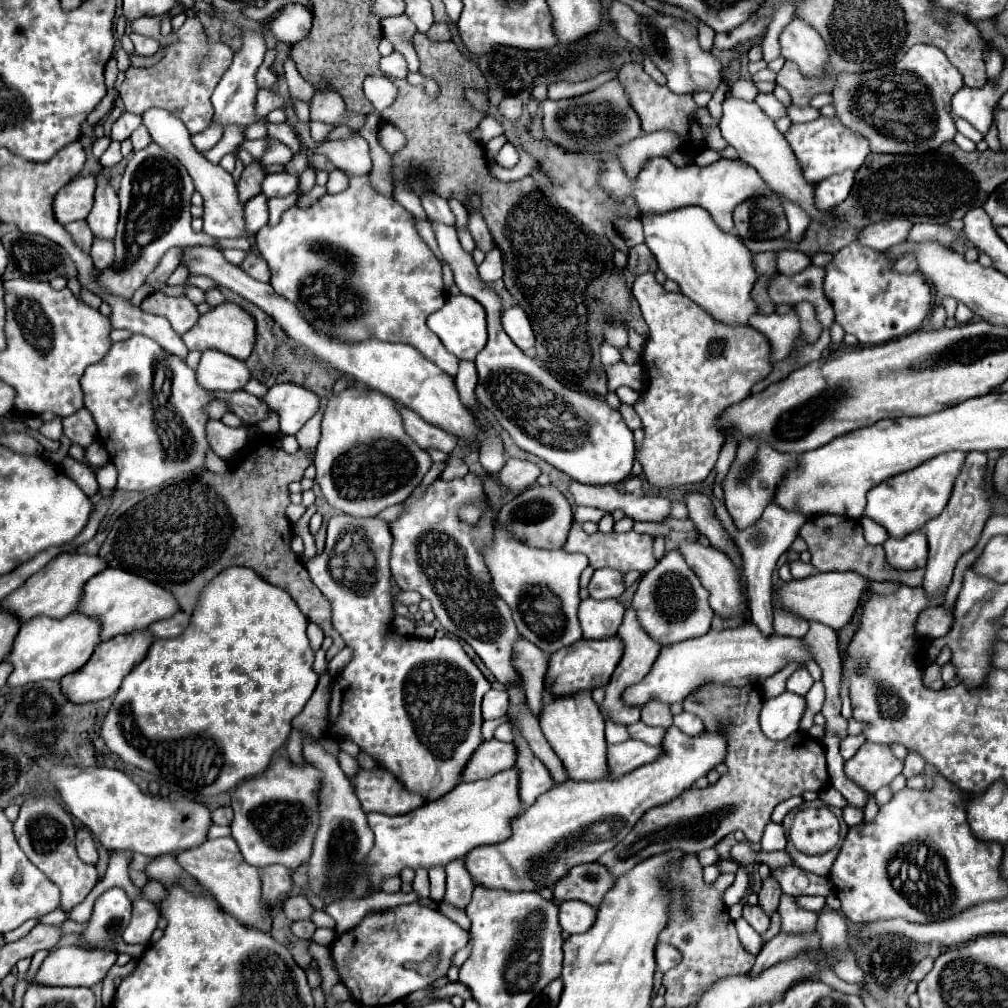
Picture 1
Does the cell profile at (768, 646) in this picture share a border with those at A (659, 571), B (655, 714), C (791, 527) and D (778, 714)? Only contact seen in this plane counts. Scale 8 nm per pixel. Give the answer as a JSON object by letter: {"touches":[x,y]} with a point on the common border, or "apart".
{"A":{"touches":[685,640]},"B":{"touches":[656,699]},"C":{"touches":[759,630]},"D":"apart"}

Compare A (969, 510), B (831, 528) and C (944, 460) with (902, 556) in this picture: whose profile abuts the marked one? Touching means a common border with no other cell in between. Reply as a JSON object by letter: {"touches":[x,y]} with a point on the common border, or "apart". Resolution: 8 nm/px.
{"A":{"touches":[927,546]},"B":{"touches":[897,569]},"C":{"touches":[906,534]}}

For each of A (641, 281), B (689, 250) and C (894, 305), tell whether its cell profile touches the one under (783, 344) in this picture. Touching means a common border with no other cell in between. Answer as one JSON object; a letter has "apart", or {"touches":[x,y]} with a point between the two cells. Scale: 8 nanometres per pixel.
{"A":{"touches":[767,338]},"B":{"touches":[751,317]},"C":"apart"}

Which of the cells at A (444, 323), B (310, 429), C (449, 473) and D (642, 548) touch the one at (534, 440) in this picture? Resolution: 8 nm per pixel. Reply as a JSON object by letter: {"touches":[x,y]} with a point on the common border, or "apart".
{"A":{"touches":[486,320]},"B":"apart","C":"apart","D":"apart"}

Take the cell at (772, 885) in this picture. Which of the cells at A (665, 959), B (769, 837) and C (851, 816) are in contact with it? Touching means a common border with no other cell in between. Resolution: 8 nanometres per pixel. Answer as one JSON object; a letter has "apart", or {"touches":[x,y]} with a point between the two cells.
{"A":"apart","B":"apart","C":"apart"}

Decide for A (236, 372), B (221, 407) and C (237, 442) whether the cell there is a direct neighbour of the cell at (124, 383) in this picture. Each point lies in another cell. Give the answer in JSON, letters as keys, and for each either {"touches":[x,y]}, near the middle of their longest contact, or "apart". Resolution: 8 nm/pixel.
{"A":{"touches":[200,384]},"B":{"touches":[207,411]},"C":{"touches":[206,434]}}

